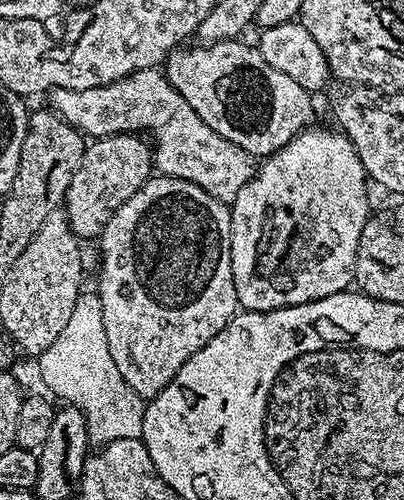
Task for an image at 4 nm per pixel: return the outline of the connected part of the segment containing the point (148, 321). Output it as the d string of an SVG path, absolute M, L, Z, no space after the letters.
M158 174L156 179L142 185L139 193L135 193L135 197L123 201L123 205L119 205L119 209L115 209L111 221L107 221L107 225L101 230L99 236L99 244L101 243L101 287L99 287L99 294L102 301L103 326L108 348L116 368L123 375L123 380L127 381L127 385L146 401L154 399L173 380L175 373L179 373L179 369L183 369L185 362L191 357L195 357L195 353L199 353L199 349L203 349L203 345L207 345L207 341L211 341L211 337L218 335L239 311L235 281L231 273L230 208L226 204L220 203L215 197L211 197L203 189L199 189L199 185L195 185L191 181L172 179L170 175L163 174Z

